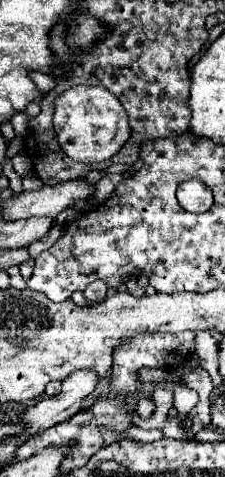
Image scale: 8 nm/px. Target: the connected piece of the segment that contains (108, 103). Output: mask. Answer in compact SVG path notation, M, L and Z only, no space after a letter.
M71 87L55 99L53 127L59 145L67 157L81 163L101 163L115 155L129 139L131 129L127 121L127 111L115 95L103 87Z

